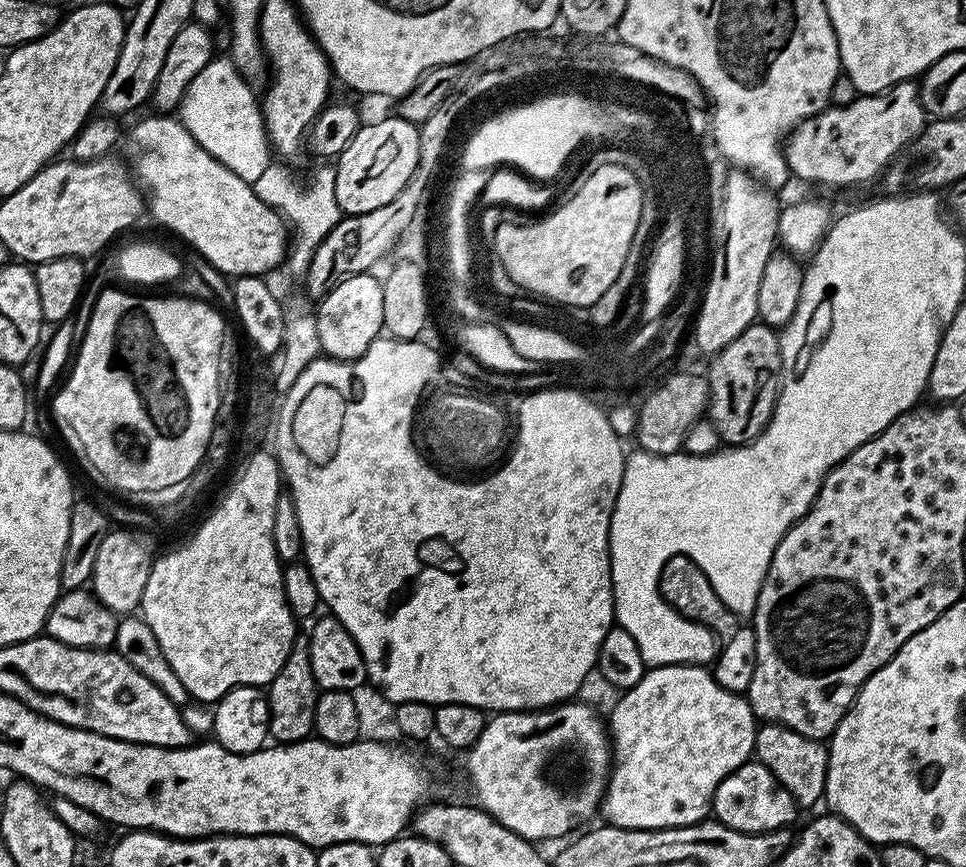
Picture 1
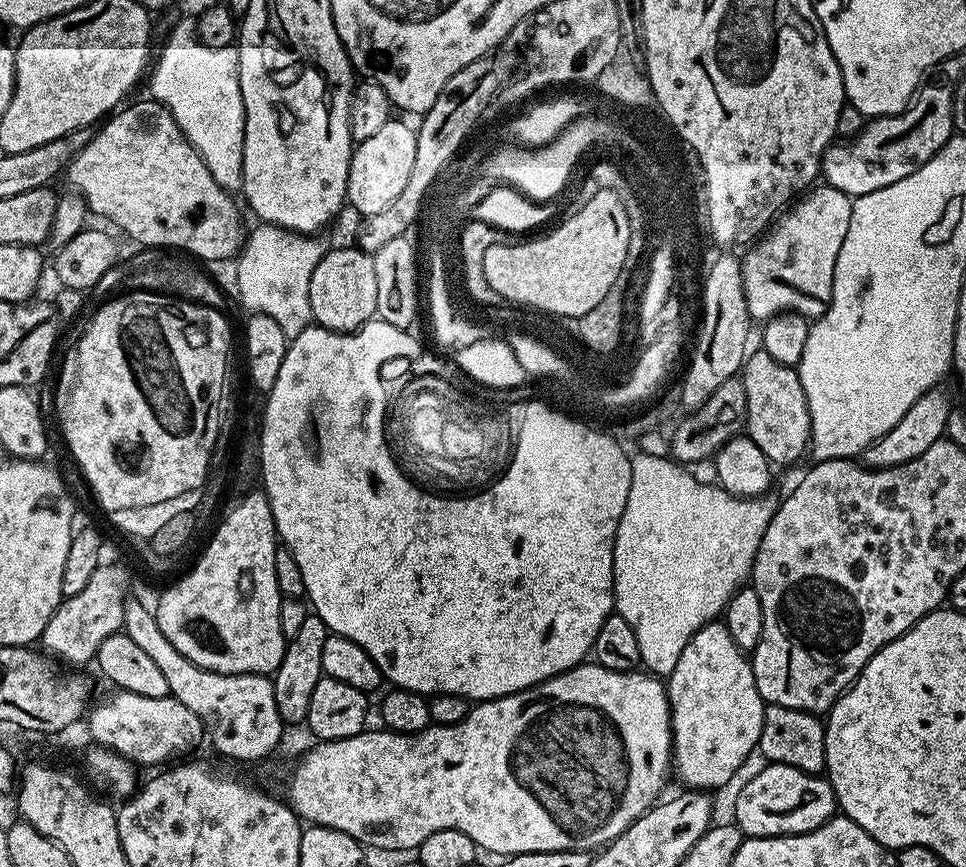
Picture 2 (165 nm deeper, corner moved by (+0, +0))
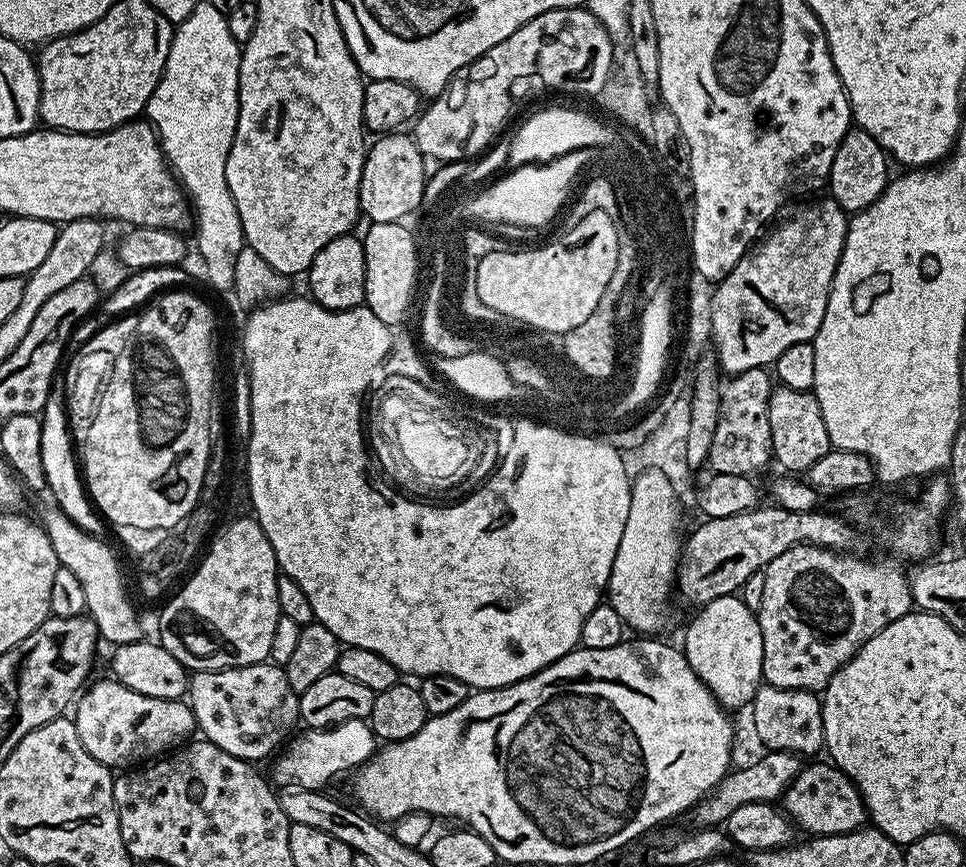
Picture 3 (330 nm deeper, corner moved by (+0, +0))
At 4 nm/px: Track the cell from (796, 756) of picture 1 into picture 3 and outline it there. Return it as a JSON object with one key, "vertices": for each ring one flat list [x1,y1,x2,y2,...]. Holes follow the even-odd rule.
{"vertices":[[761,683,752,699,751,712,752,728,769,752,794,752,801,758,807,758,824,748,822,700,815,692]]}

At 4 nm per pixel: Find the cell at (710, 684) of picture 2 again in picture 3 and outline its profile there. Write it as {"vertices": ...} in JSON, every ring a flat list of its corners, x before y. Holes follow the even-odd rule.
{"vertices":[[736,594,714,598,714,602,703,605,697,612,700,613,689,622,684,632,684,656,690,662,694,674,702,678,702,682,712,691,721,706,728,710,747,709,764,679,764,647,757,613,751,612,743,598]]}

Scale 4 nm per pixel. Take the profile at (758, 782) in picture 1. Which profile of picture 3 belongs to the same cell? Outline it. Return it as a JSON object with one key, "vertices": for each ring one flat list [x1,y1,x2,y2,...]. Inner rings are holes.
{"vertices":[[831,762,801,767,799,778,783,794,782,808,797,829,805,828,812,836,846,834,866,824,866,809,858,786]]}

